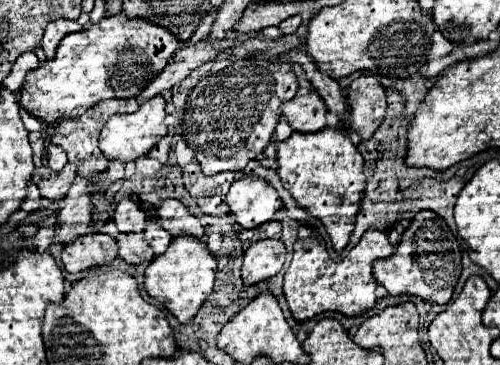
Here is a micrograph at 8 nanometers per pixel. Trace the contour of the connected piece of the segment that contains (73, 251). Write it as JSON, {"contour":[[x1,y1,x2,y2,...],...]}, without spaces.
{"contour":[[82,235,62,249,62,263,68,273,80,273,96,265,110,265,118,255,118,245,110,235]]}

